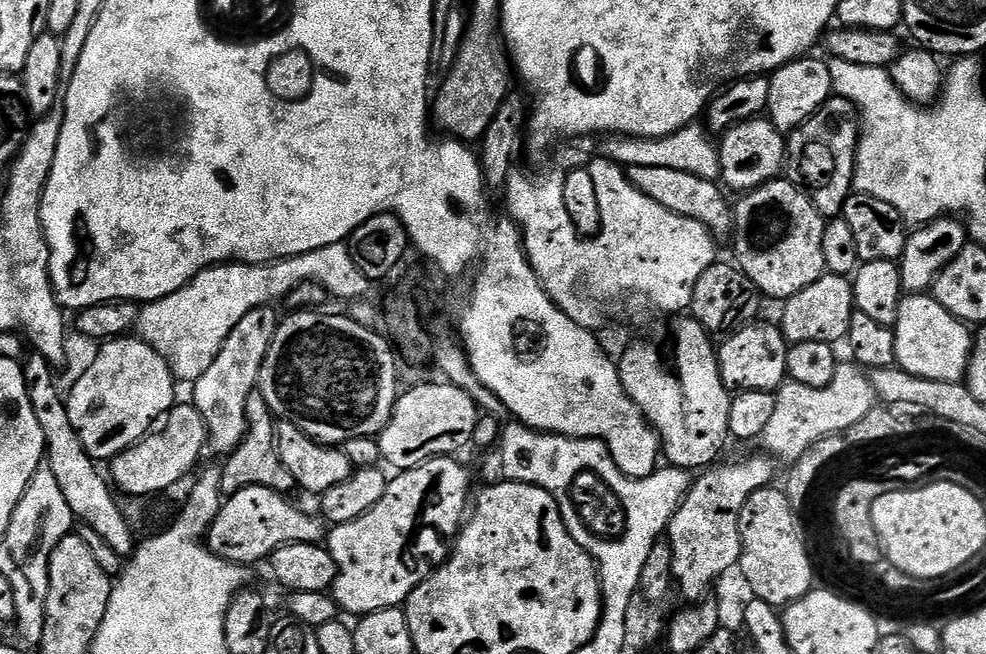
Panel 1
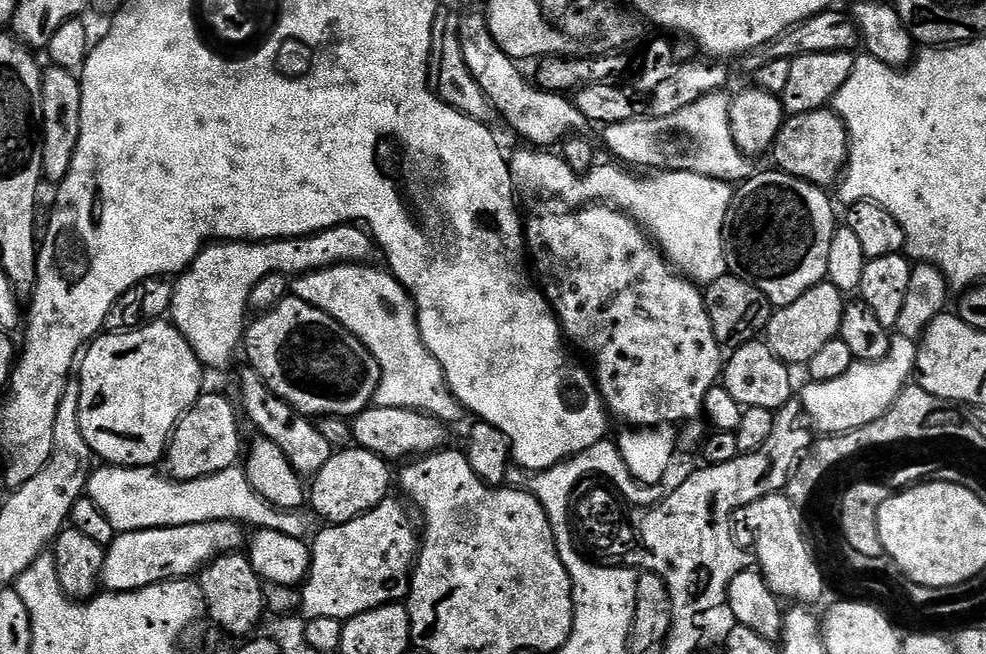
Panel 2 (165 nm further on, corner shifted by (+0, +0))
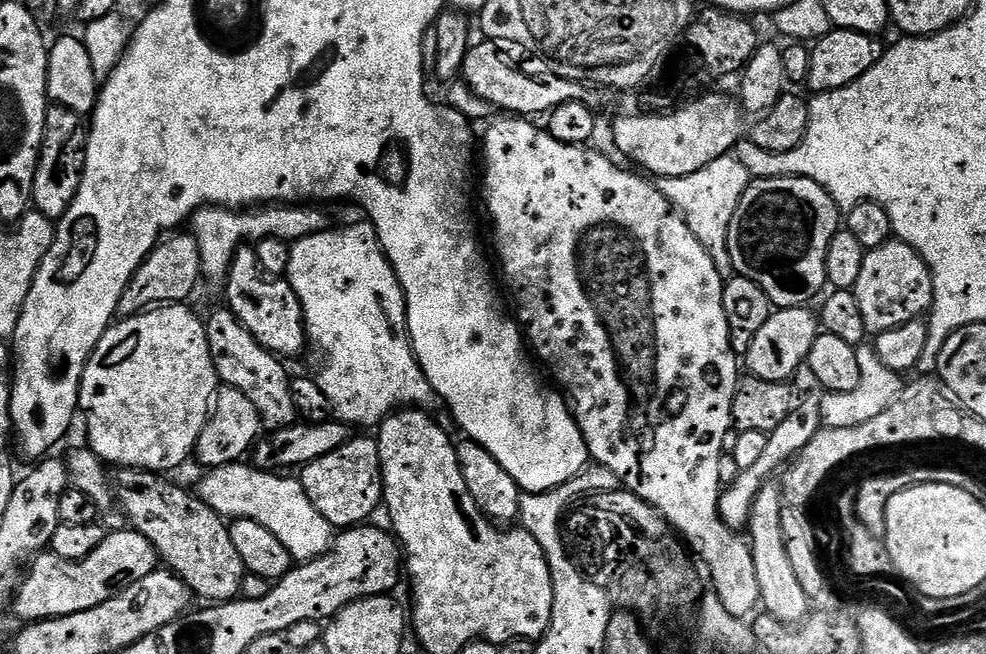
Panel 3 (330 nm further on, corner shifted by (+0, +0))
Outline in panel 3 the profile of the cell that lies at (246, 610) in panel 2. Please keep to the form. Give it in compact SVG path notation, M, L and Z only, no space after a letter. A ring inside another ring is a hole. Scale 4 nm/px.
M126 468L119 473L118 504L124 507L128 520L133 529L142 533L156 548L161 561L164 560L169 569L181 576L186 586L204 602L227 602L241 595L244 587L244 563L238 558L238 550L234 550L231 527L225 517L218 515L210 506L206 506L195 491L187 492L179 488L172 478L165 478L159 472L146 472L139 468Z

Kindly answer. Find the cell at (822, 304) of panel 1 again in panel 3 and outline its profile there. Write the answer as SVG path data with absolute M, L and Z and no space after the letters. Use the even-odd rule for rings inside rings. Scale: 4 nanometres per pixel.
M811 307L776 308L772 316L766 318L762 330L758 330L754 342L750 342L750 350L742 358L743 367L744 364L748 367L747 375L779 384L791 381L795 372L806 363L810 346L814 346L821 331L817 313Z

